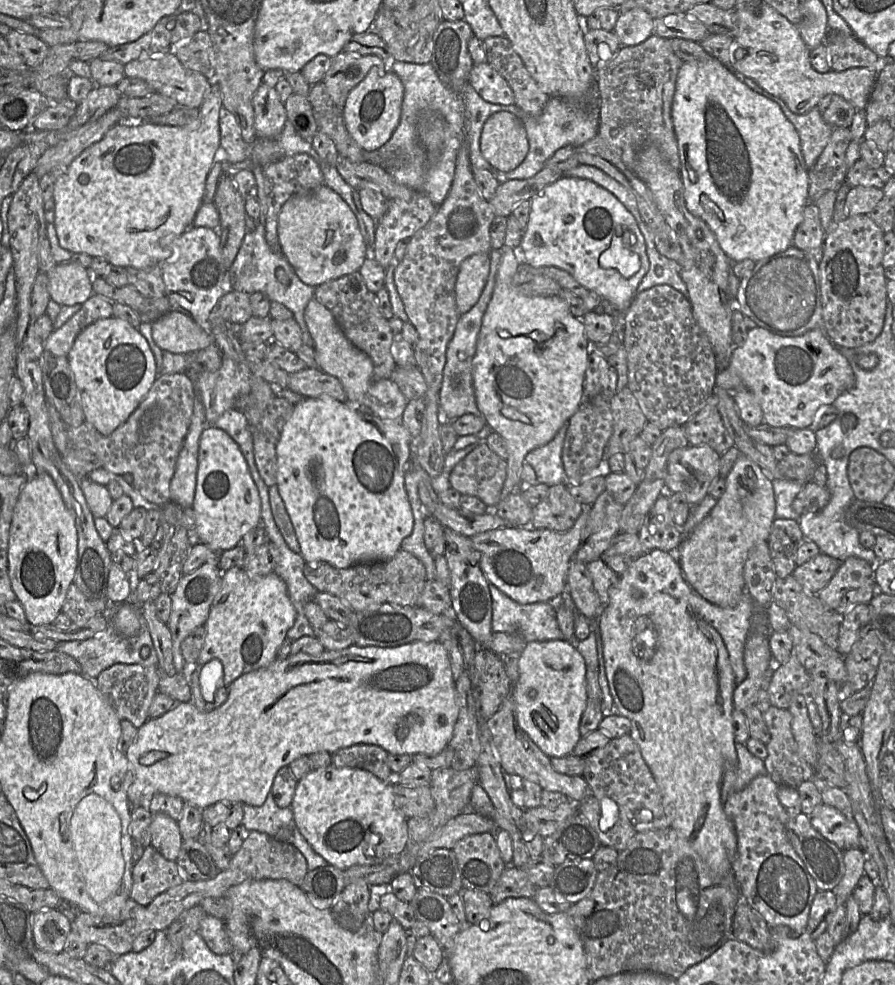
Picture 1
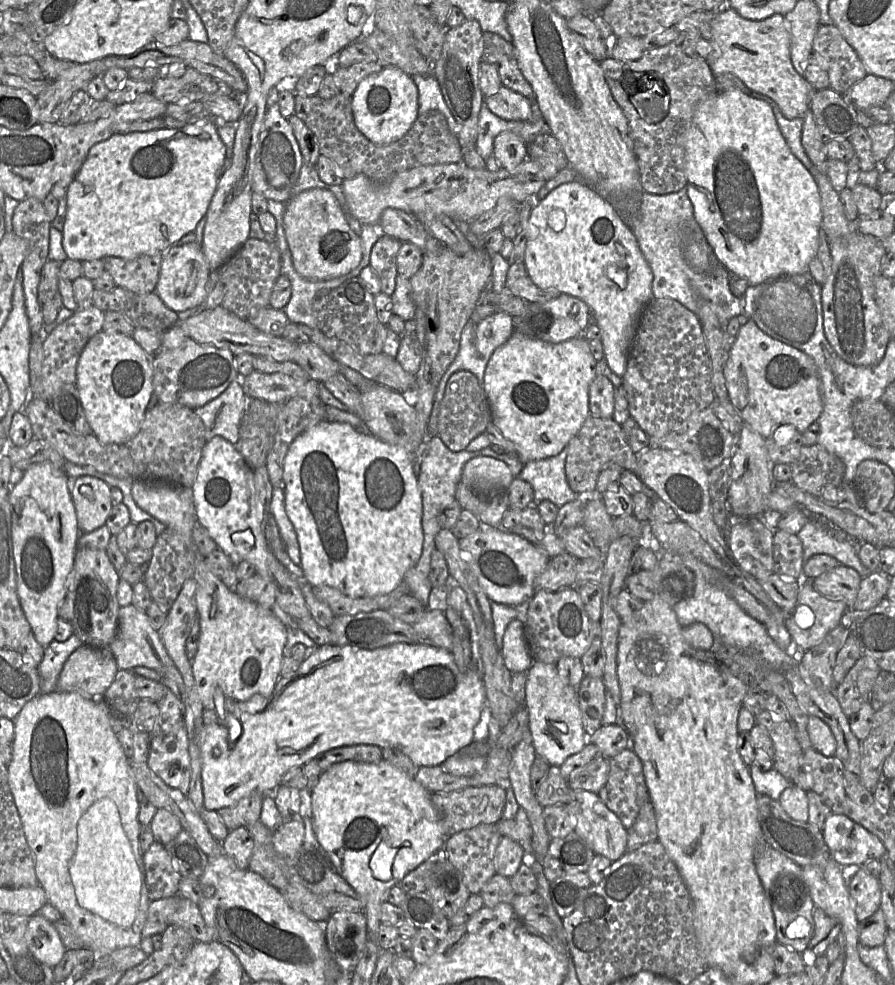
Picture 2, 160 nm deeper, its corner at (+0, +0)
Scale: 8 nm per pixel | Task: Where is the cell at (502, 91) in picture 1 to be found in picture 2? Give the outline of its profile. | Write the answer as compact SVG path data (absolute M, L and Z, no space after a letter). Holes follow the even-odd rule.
M504 85L494 95L485 97L484 102L492 113L507 121L537 122L543 118L535 99L527 99Z

